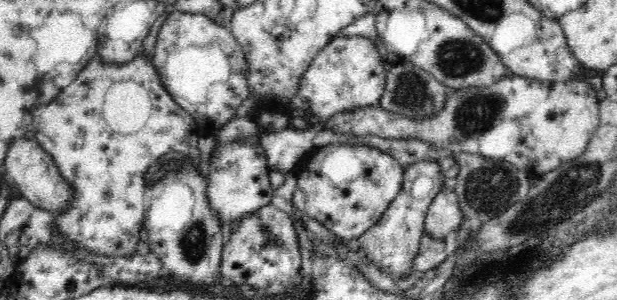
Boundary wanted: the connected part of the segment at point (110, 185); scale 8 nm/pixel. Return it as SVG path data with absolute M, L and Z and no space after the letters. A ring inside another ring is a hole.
M98 51L81 70L77 78L63 88L57 98L45 106L41 112L41 121L37 125L34 138L47 154L50 154L59 169L60 175L70 184L74 192L67 211L54 214L57 223L57 232L77 246L95 254L107 256L129 256L136 252L135 247L139 242L139 231L143 228L145 212L147 212L147 186L145 172L155 162L167 160L169 157L182 154L188 155L193 160L202 158L202 152L197 147L197 129L199 124L191 115L181 108L161 84L161 77L153 66L152 59L145 56L142 51L127 64L105 64ZM132 80L145 87L152 102L152 112L148 122L139 132L121 134L115 132L103 121L103 105L106 92L115 82Z

